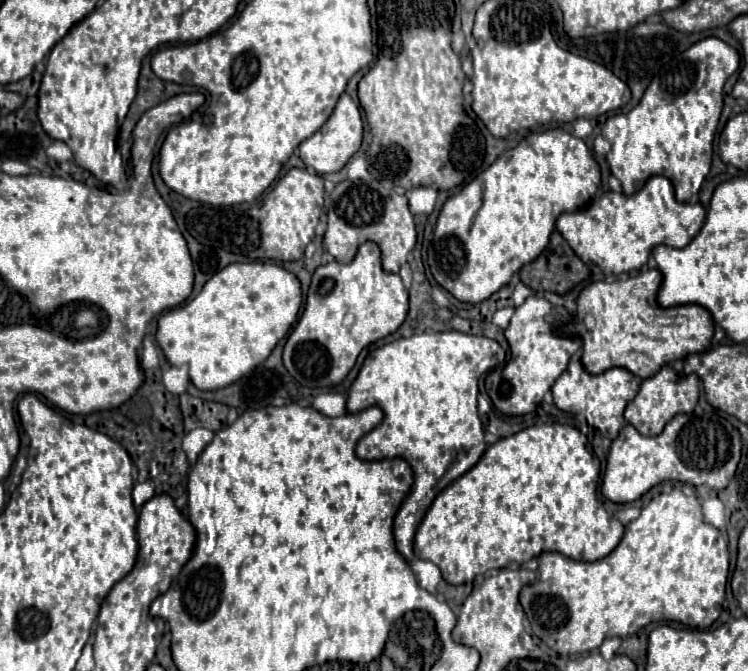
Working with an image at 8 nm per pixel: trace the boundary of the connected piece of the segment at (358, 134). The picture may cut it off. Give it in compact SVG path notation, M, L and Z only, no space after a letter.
M344 93L338 99L338 105L334 107L334 113L330 115L330 119L312 137L308 137L300 145L300 159L306 163L306 167L314 169L320 175L324 175L324 173L336 173L360 149L360 145L362 145L362 131L364 131L364 125L362 125L360 109L350 99L350 95Z

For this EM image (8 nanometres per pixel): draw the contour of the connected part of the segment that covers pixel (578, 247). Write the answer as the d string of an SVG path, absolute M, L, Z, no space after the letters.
M656 175L630 197L608 191L582 211L562 213L556 221L556 229L584 263L598 265L606 275L620 275L640 271L652 249L660 243L674 249L686 247L702 229L704 221L706 209L702 205L678 203L674 199L672 183L666 177Z

